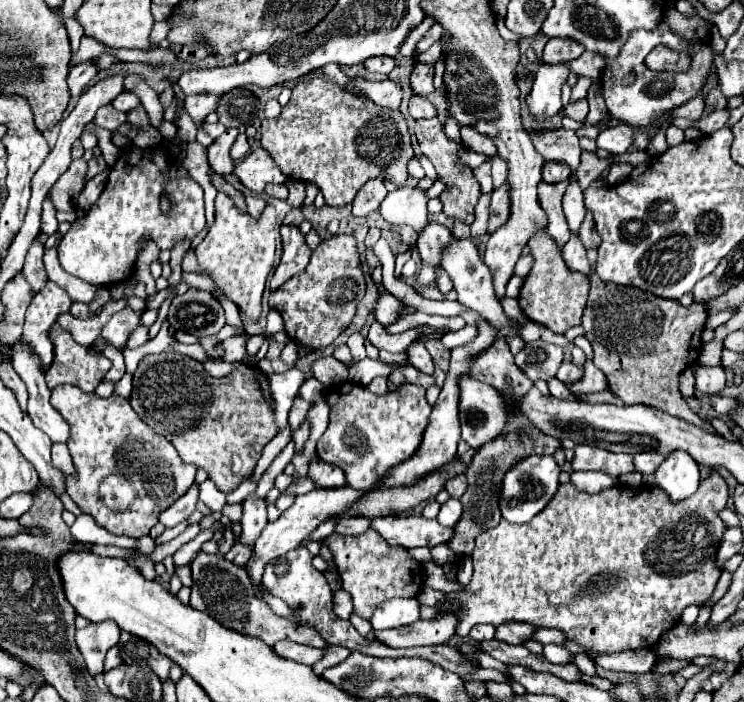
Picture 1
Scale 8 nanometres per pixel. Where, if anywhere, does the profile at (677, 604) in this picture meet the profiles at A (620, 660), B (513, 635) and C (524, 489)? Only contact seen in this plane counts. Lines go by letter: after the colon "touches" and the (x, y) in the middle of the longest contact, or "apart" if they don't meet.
A: touches (622, 651)
B: touches (516, 621)
C: touches (535, 514)

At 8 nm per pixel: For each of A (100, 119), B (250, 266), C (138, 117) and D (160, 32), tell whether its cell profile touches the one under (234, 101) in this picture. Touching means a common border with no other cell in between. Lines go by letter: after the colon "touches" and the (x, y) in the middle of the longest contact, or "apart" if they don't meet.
A: apart
B: apart
C: apart
D: apart

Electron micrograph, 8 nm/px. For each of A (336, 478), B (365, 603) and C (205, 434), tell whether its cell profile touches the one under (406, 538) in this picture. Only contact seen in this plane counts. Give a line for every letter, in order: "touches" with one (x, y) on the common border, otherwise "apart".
A: apart
B: touches (390, 543)
C: apart

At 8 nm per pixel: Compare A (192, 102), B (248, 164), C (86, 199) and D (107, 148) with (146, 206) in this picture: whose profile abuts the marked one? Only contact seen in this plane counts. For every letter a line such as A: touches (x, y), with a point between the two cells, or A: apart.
A: apart
B: apart
C: touches (102, 191)
D: touches (116, 161)

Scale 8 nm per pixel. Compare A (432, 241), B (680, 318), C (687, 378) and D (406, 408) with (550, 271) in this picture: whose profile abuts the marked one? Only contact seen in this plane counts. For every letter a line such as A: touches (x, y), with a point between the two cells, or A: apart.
A: apart
B: touches (582, 313)
C: apart
D: apart

